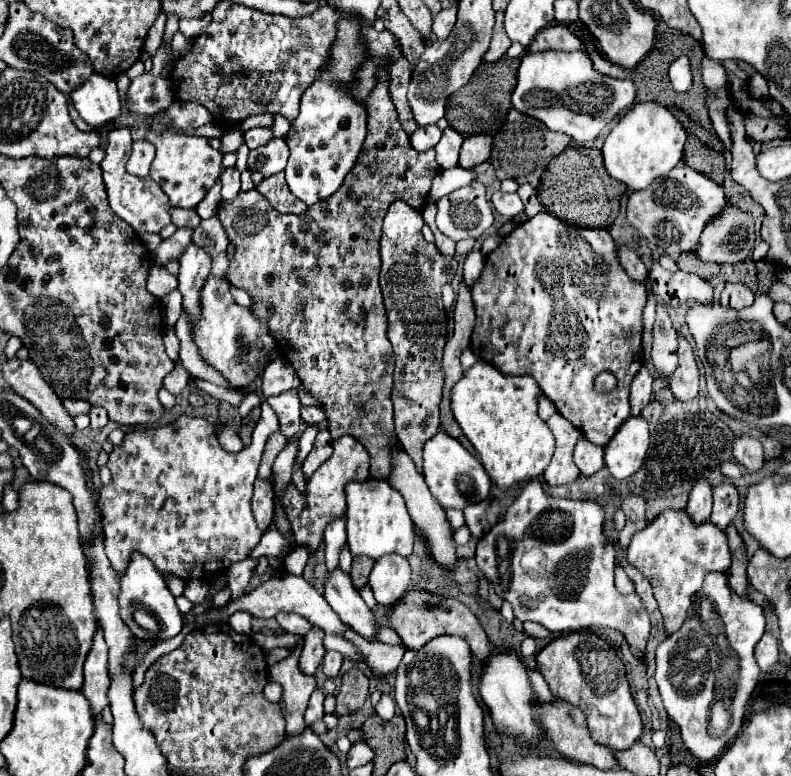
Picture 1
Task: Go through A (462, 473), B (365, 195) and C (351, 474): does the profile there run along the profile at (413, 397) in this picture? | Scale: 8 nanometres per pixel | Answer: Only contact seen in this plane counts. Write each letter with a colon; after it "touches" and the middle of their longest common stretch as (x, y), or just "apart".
A: touches (424, 445)
B: touches (385, 307)
C: apart

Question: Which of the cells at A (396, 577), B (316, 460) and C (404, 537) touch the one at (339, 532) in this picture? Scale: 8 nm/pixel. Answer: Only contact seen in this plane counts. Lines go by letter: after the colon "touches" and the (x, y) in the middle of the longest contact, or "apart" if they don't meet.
A: apart
B: apart
C: touches (345, 529)

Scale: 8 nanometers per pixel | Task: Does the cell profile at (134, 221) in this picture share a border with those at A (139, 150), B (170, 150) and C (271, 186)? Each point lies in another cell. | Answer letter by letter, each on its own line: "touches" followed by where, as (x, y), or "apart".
A: touches (126, 164)
B: touches (162, 189)
C: apart

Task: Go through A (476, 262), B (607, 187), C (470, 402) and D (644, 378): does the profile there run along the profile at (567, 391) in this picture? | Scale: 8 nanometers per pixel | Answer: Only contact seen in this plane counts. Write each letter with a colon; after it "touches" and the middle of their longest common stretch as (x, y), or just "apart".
A: touches (480, 273)
B: touches (573, 224)
C: touches (512, 374)
D: touches (629, 391)

